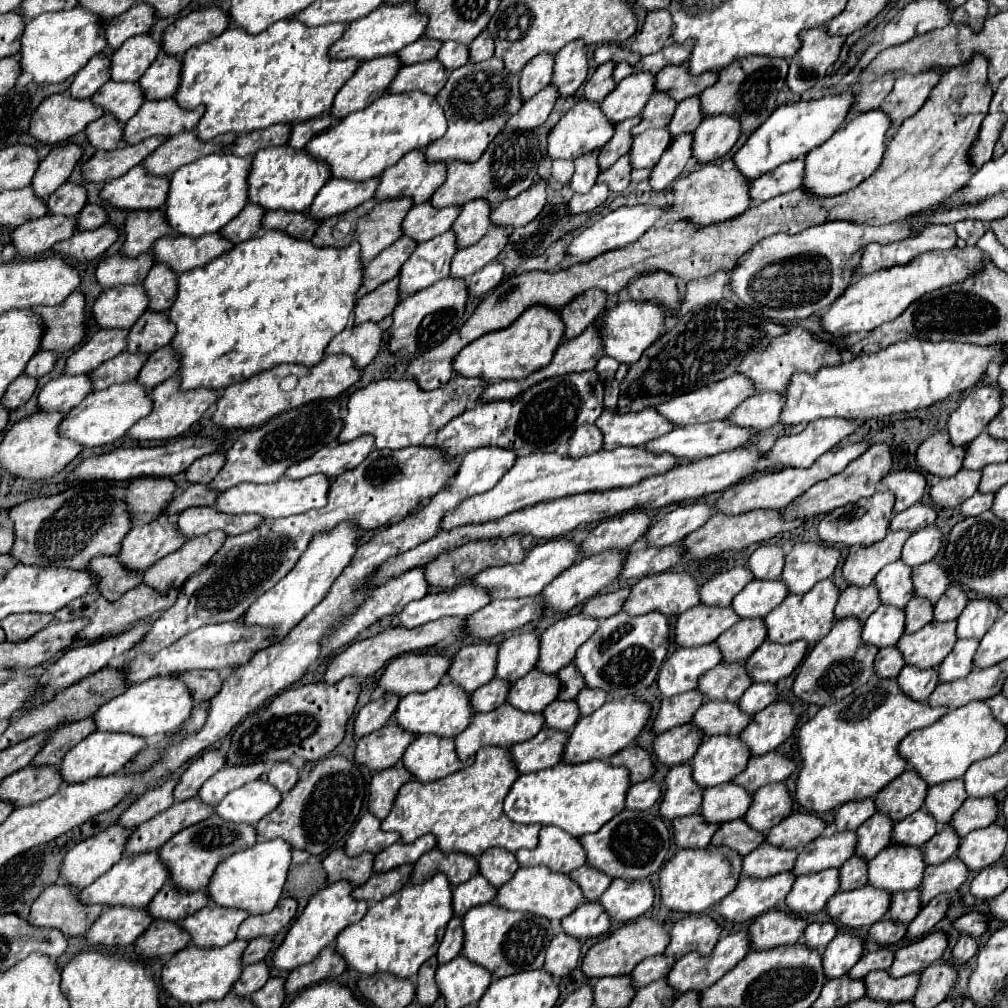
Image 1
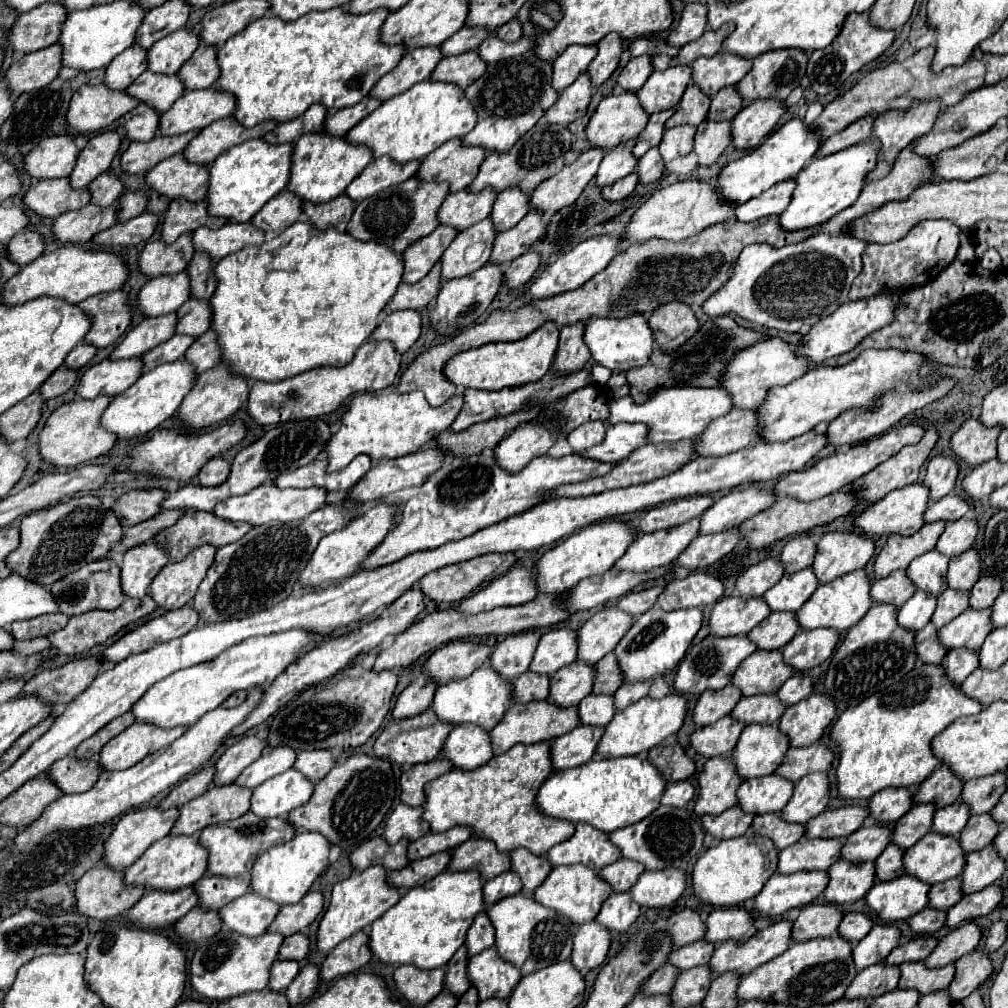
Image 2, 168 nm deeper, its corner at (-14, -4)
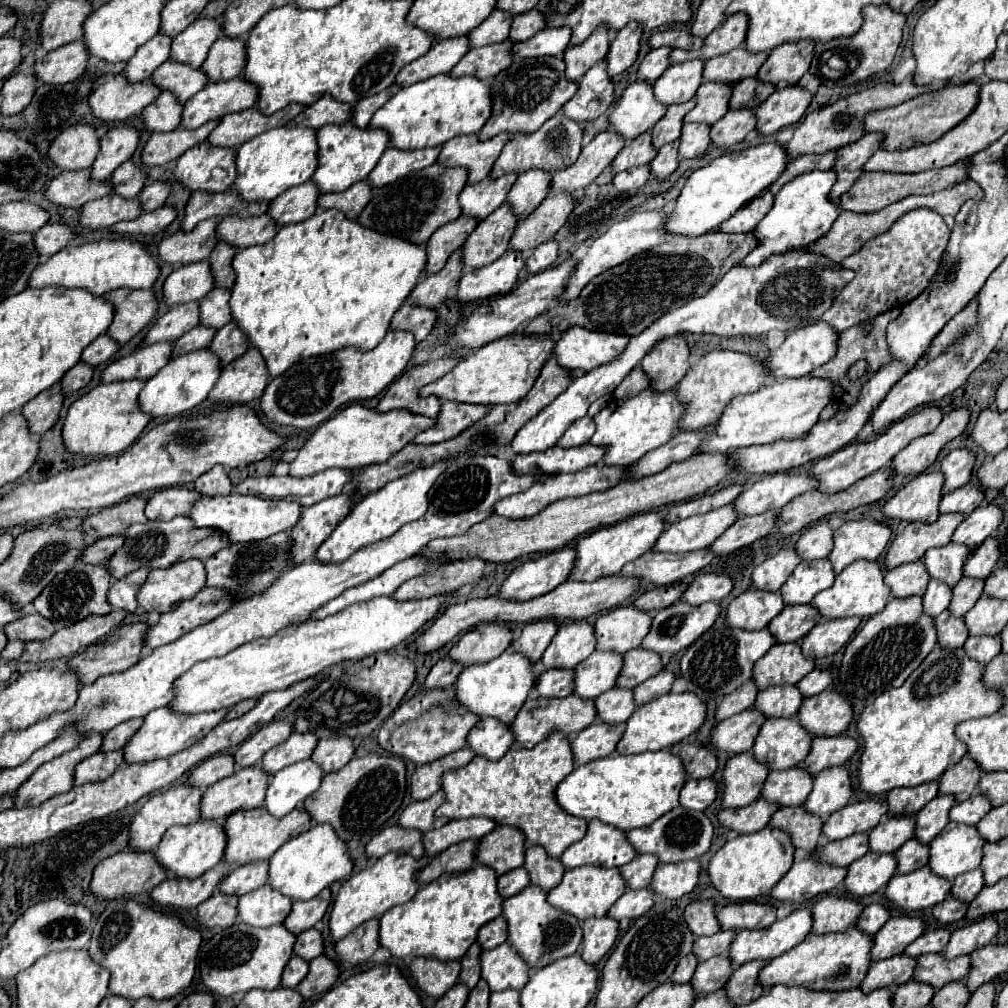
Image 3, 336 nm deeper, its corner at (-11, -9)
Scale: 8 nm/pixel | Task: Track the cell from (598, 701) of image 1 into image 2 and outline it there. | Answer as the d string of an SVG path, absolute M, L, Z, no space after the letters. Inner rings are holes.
M633 682L633 684L623 684L615 694L613 694L613 702L617 710L627 708L629 704L641 700L643 696L647 696L651 682Z

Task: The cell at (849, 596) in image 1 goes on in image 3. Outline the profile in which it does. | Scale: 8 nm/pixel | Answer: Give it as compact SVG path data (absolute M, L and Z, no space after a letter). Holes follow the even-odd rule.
M918 559L914 563L904 563L888 571L884 581L892 589L894 597L910 597L910 595L924 595L930 575L926 573L924 561Z

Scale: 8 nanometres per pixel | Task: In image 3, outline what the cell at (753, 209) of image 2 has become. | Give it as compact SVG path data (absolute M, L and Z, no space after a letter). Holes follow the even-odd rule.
M766 191L764 195L758 195L756 199L740 207L740 211L736 211L736 215L726 219L718 229L722 233L748 233L770 211L772 203L774 203L774 195Z

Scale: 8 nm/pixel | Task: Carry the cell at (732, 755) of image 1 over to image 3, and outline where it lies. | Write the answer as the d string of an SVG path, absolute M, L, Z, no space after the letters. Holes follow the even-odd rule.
M794 717L768 719L752 747L758 761L774 769L790 769L800 765L812 745L812 733L808 733Z

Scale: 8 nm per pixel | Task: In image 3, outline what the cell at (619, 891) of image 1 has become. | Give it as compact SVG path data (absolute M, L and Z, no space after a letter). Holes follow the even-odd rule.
M688 859L684 863L662 863L658 865L650 887L666 899L678 899L688 895L698 885L700 871L700 859Z

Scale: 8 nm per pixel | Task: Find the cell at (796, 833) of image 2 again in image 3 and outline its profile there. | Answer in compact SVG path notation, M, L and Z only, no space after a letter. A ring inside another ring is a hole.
M804 805L780 807L770 819L770 827L788 831L792 835L792 841L796 843L796 849L806 853L816 849L818 839L822 835L822 825L824 825L824 817L804 811Z

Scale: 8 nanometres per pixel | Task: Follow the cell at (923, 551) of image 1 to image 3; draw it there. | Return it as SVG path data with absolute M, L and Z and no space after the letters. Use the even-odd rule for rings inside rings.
M986 503L976 507L956 529L952 541L964 543L970 549L976 549L986 537L990 537L1004 519L1004 511L996 503Z

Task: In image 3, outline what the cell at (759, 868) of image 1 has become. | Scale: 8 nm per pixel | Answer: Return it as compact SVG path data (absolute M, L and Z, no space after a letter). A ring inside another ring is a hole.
M856 833L856 835L850 835L846 839L832 841L828 845L822 845L822 847L818 845L816 847L816 853L820 855L820 859L824 863L842 865L842 867L846 867L848 863L860 859L868 851L870 851L870 847L868 847L868 833Z

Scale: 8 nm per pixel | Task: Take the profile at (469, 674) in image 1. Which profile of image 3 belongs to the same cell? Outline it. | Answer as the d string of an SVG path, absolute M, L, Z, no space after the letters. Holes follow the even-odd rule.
M534 621L530 625L526 625L520 633L518 639L514 639L512 649L520 651L524 655L528 655L532 661L542 659L548 643L552 641L552 637L558 631L558 623L556 621Z

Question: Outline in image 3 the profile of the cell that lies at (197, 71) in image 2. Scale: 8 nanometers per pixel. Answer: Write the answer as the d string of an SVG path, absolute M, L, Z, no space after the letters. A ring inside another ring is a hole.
M222 35L212 45L202 69L210 81L240 77L240 71L244 71L244 39Z

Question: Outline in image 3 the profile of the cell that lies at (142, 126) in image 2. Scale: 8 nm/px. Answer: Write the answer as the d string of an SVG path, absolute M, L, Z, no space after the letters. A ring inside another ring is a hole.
M162 91L160 97L144 109L144 125L152 133L166 133L180 127L180 113L184 103L172 95L172 91Z

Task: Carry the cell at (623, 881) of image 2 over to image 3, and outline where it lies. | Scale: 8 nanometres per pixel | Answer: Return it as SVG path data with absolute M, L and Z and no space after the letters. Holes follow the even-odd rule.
M636 855L636 859L620 867L620 873L624 875L626 887L646 889L652 881L652 871L656 871L656 867L658 859L654 855Z

